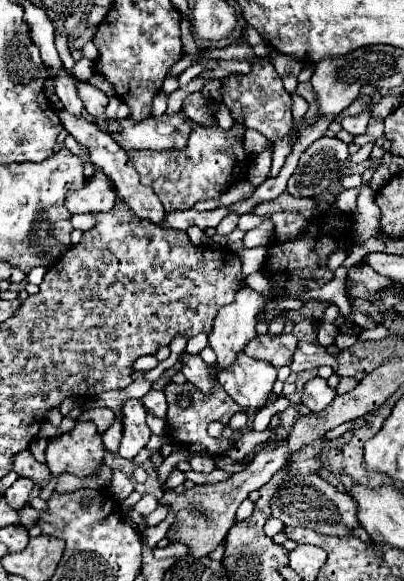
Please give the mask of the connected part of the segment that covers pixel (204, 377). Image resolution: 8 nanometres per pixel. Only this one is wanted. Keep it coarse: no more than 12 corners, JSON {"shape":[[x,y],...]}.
{"shape":[[180,356],[184,376],[204,394],[214,392],[216,364],[200,356]]}

